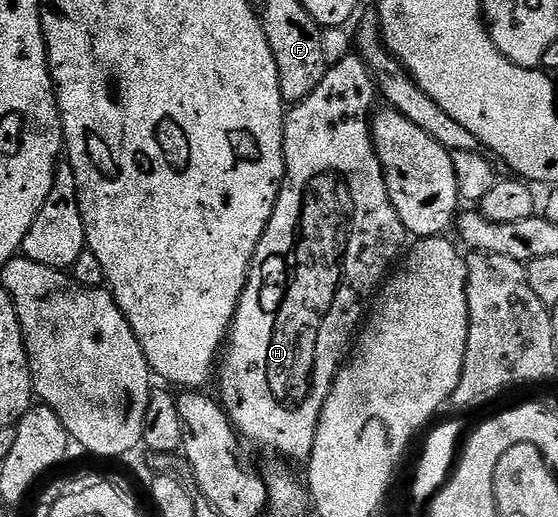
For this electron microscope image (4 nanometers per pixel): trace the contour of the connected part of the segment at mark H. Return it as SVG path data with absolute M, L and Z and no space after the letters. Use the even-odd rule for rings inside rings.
M349 55L337 65L329 65L322 83L318 83L318 87L314 87L314 91L310 91L306 99L302 99L297 105L287 110L284 118L284 181L280 184L280 194L274 207L274 215L270 215L270 223L254 251L246 287L240 296L236 314L232 320L232 328L228 330L228 339L218 361L218 381L220 377L218 400L232 420L237 434L245 442L246 440L253 441L254 444L277 453L280 459L287 459L289 462L304 463L312 456L314 435L318 431L318 419L330 395L330 387L336 378L336 371L345 360L346 350L354 334L365 320L370 302L377 296L390 270L401 260L406 249L406 244L404 245L406 230L402 219L398 219L398 211L394 211L394 203L390 203L390 191L386 187L384 168L376 157L376 148L372 142L372 119L374 110L377 108L376 97L378 101L378 86L368 65L359 55Z

